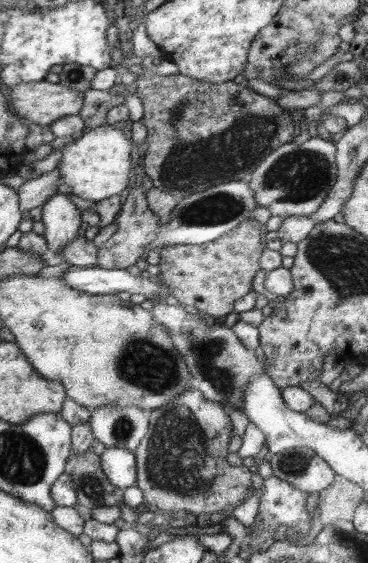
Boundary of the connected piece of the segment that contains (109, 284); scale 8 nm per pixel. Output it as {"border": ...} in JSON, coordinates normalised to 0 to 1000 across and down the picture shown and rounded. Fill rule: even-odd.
{"border":[[[196,472],[160,494],[190,512],[236,522],[321,524],[326,519],[383,522],[397,528],[438,526],[440,508],[418,496],[364,490],[345,480],[285,480],[280,476],[217,476]]]}

